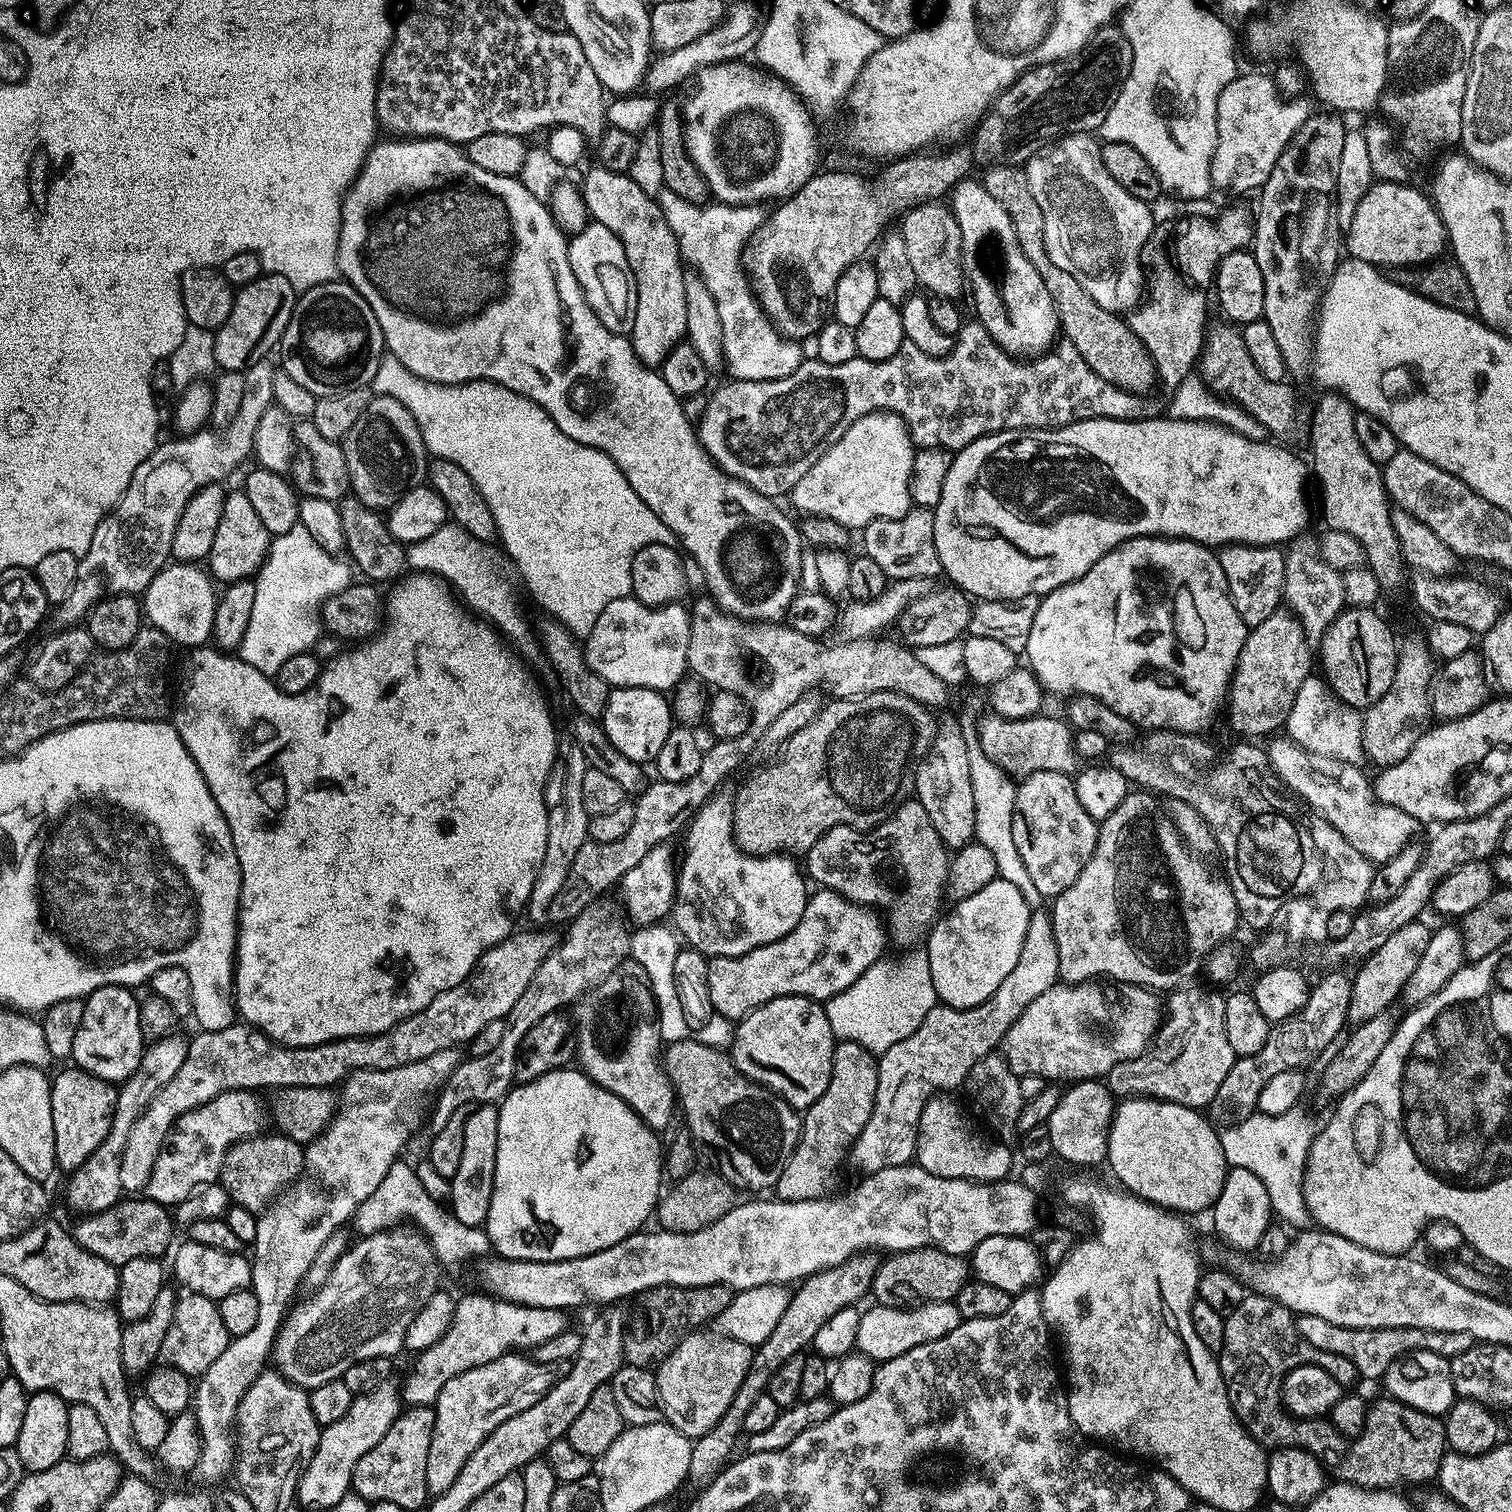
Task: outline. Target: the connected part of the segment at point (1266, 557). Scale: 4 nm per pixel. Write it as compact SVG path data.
M1225 544L1218 555L1238 618L1242 618L1246 627L1257 628L1281 607L1284 598L1284 552L1279 547L1262 544Z

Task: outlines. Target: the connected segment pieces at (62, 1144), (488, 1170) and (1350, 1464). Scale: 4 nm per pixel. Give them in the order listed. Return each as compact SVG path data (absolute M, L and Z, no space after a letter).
M64 1066L60 1073L51 1077L50 1114L54 1118L54 1154L56 1167L61 1173L72 1174L82 1166L98 1146L112 1125L116 1109L117 1085L84 1072L75 1066Z
M495 1103L473 1107L466 1118L466 1130L462 1130L464 1135L462 1163L458 1166L458 1174L454 1174L451 1180L450 1207L454 1218L458 1218L458 1222L471 1228L478 1228L488 1223L498 1154L499 1113L499 1107Z
M1250 1292L1238 1307L1225 1317L1223 1330L1223 1349L1218 1353L1219 1370L1226 1384L1227 1398L1235 1416L1249 1436L1263 1445L1266 1450L1278 1448L1300 1448L1312 1453L1316 1460L1321 1461L1325 1471L1339 1483L1356 1484L1360 1488L1373 1490L1396 1490L1399 1484L1424 1484L1427 1480L1435 1481L1440 1475L1440 1463L1446 1451L1448 1439L1444 1433L1444 1422L1439 1416L1431 1416L1422 1410L1414 1410L1402 1402L1391 1398L1383 1398L1369 1407L1364 1417L1364 1431L1355 1438L1349 1438L1333 1426L1326 1418L1314 1420L1298 1420L1284 1411L1280 1403L1281 1384L1286 1374L1302 1365L1318 1365L1334 1376L1343 1389L1354 1385L1360 1380L1360 1375L1354 1362L1340 1354L1318 1349L1306 1342L1297 1332L1295 1313L1282 1306L1276 1299L1257 1292Z

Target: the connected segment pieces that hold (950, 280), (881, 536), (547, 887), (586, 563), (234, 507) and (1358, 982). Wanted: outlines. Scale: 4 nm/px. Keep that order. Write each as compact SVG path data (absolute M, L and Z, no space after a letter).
M925 200L923 203L911 205L903 213L904 221L898 224L898 231L906 242L906 258L910 258L910 270L914 270L916 284L924 287L925 293L956 300L966 292L964 262L960 254L960 224L951 207L940 200Z
M913 506L902 518L872 520L862 530L864 536L863 555L874 558L882 570L886 570L889 581L902 578L933 578L941 575L940 559L934 546L933 509Z
M573 742L561 743L558 748L562 757L562 768L564 764L564 801L560 805L553 807L548 813L548 833L546 834L546 858L542 858L542 870L538 870L538 878L534 882L534 890L528 899L526 916L532 920L540 920L548 912L548 907L552 903L557 903L562 886L566 882L566 874L570 874L570 866L574 866L574 858L578 855L578 850L588 843L588 821L590 817L586 814L586 806L582 806L582 774L586 774L589 768L587 758L583 756L582 747Z
M385 354L382 362L378 362L378 371L375 372L370 387L375 395L394 398L402 402L406 410L410 410L414 422L418 422L418 430L422 434L422 442L428 449L429 457L457 463L470 476L474 486L485 498L494 516L498 540L504 543L509 558L516 563L525 586L532 591L533 598L548 611L545 613L551 619L565 624L570 631L576 633L577 637L587 637L588 632L594 630L594 624L598 622L598 616L602 614L602 610L611 608L615 600L632 595L632 559L634 554L638 554L638 550L642 550L642 546L665 544L671 548L677 547L678 541L670 530L670 526L666 526L666 522L662 522L662 518L658 518L658 514L654 514L654 510L650 510L650 506L646 506L646 502L642 502L642 498L634 494L634 486L626 482L622 470L618 470L614 461L602 450L591 448L582 442L574 442L574 438L562 434L562 430L558 430L550 414L546 414L546 410L542 410L542 406L538 406L530 398L522 394L514 394L514 390L506 390L506 386L489 380L471 380L465 384L434 384L410 374L410 370L406 370L406 366L402 366L402 362L398 362L398 358L394 358L391 354Z
M243 490L229 491L225 505L222 506L222 516L218 530L215 531L213 545L206 559L207 571L224 586L233 584L235 580L251 580L268 559L269 543L266 526L262 526L250 498L246 498Z
M1413 922L1402 926L1402 930L1394 930L1394 934L1385 944L1378 946L1374 954L1370 954L1355 969L1356 976L1351 977L1352 989L1348 1006L1349 1025L1355 1026L1362 1022L1370 1022L1374 1014L1382 1014L1386 1006L1397 1003L1401 999L1406 982L1410 982L1410 974L1418 966L1422 954L1426 951L1433 929L1427 928L1424 922Z

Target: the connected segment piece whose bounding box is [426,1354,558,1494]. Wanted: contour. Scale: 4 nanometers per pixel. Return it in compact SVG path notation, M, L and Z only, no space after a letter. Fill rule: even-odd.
M509 1354L494 1362L486 1362L458 1378L450 1378L438 1394L435 1402L436 1421L434 1438L430 1438L430 1455L426 1457L426 1486L429 1493L444 1492L458 1470L478 1450L478 1446L506 1418L534 1406L540 1397L552 1389L558 1376L549 1365L537 1364L535 1359L528 1360L524 1354Z

